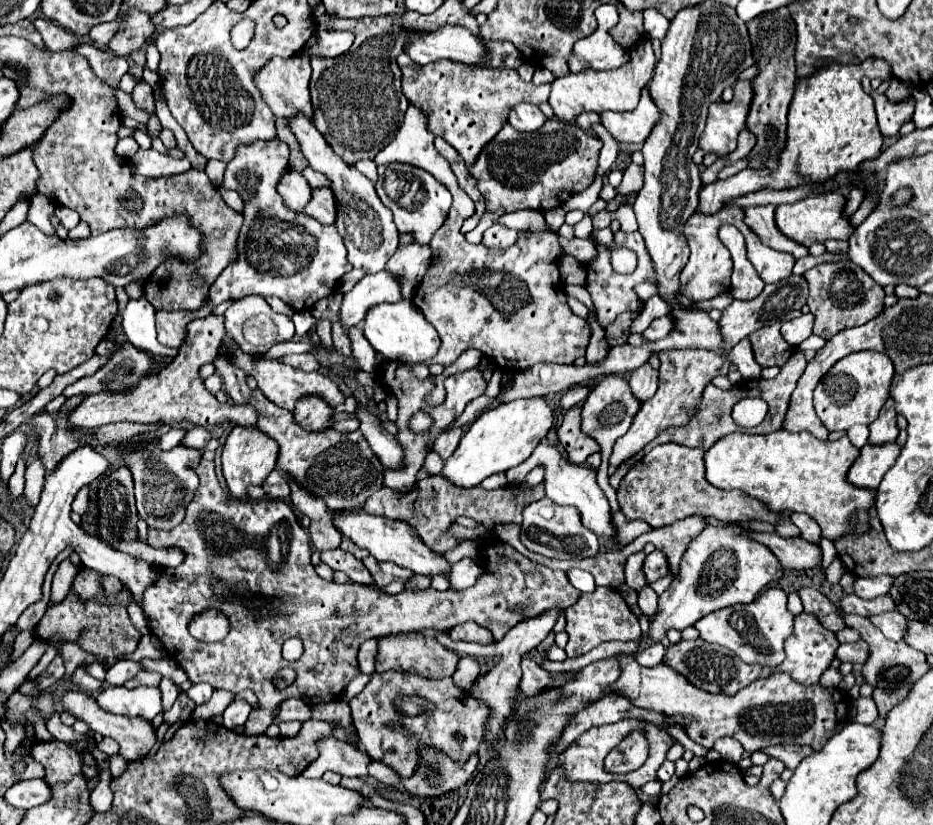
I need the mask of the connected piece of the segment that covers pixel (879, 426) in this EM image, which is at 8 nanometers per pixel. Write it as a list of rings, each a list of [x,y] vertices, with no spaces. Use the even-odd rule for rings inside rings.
[[[886,402],[880,410],[880,416],[876,418],[876,422],[872,422],[870,428],[870,444],[886,444],[886,442],[894,442],[898,438],[898,422],[896,422],[896,408],[894,402]]]

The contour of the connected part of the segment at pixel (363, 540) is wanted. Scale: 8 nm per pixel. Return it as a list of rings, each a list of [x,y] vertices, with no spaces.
[[[336,510],[334,512],[334,526],[342,534],[346,534],[352,542],[356,542],[360,548],[366,548],[380,562],[394,562],[402,568],[412,570],[414,574],[432,576],[432,578],[442,576],[442,578],[450,580],[450,562],[442,554],[428,550],[428,546],[424,546],[422,538],[406,522],[394,522],[390,518],[380,518],[380,516],[372,516],[372,514],[364,514],[364,512]]]

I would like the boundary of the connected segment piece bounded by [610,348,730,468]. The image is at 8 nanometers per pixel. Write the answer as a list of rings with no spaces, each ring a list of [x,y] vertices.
[[[698,348],[662,350],[662,352],[656,352],[656,356],[660,358],[658,392],[654,394],[654,398],[650,398],[648,402],[642,404],[642,408],[634,416],[634,422],[632,422],[630,430],[622,438],[616,440],[612,456],[610,456],[610,466],[614,466],[614,468],[618,468],[622,462],[626,462],[634,454],[638,454],[660,432],[664,432],[668,428],[686,426],[696,416],[696,412],[700,410],[702,392],[704,392],[706,384],[714,376],[726,374],[728,366],[730,366],[730,362],[724,360],[720,354],[710,352],[710,350],[698,350]]]

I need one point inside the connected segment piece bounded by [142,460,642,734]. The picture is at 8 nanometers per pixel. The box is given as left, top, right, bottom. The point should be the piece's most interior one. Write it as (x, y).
(332, 619)

